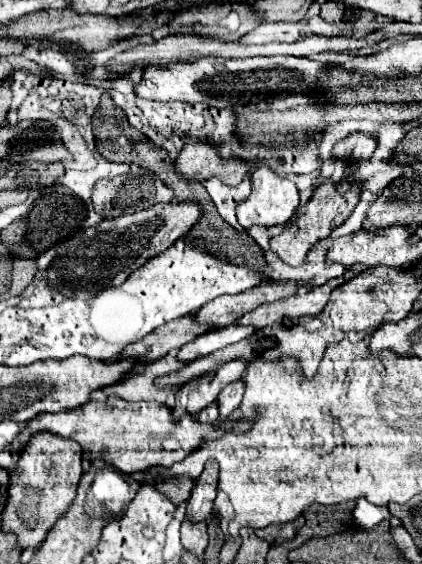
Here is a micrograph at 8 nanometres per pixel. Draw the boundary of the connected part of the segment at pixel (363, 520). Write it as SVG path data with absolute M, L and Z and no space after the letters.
M358 500L356 502L354 522L360 528L372 528L372 526L380 524L382 520L388 520L392 526L402 525L402 522L398 518L388 512L386 506L376 506L376 504L370 504L368 500Z

